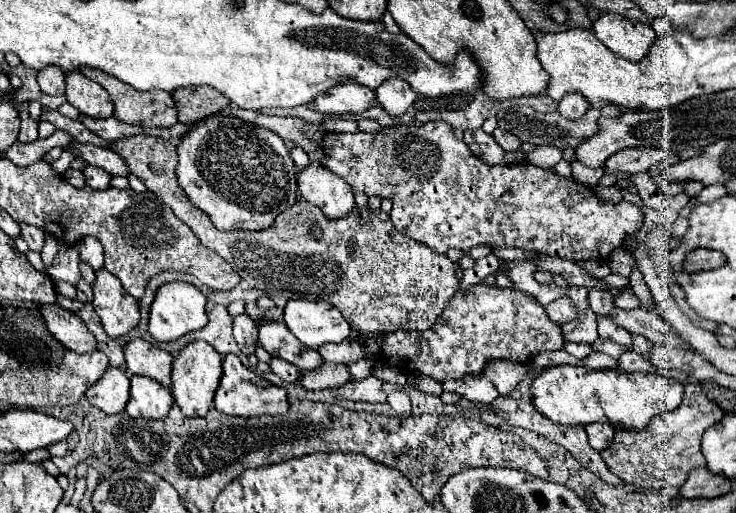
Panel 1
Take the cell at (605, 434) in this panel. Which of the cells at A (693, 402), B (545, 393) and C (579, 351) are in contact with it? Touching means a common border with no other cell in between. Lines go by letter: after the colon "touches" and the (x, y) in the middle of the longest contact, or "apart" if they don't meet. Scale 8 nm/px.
A: touches (611, 440)
B: touches (602, 422)
C: apart

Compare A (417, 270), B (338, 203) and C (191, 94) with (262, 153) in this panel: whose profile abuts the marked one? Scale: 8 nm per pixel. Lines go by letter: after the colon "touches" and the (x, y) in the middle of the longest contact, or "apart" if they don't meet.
A: touches (207, 214)
B: touches (296, 184)
C: touches (207, 115)

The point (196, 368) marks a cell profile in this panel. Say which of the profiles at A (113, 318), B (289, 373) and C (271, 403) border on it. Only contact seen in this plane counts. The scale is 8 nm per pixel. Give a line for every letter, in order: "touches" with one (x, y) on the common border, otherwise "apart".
A: apart
B: apart
C: touches (219, 381)

